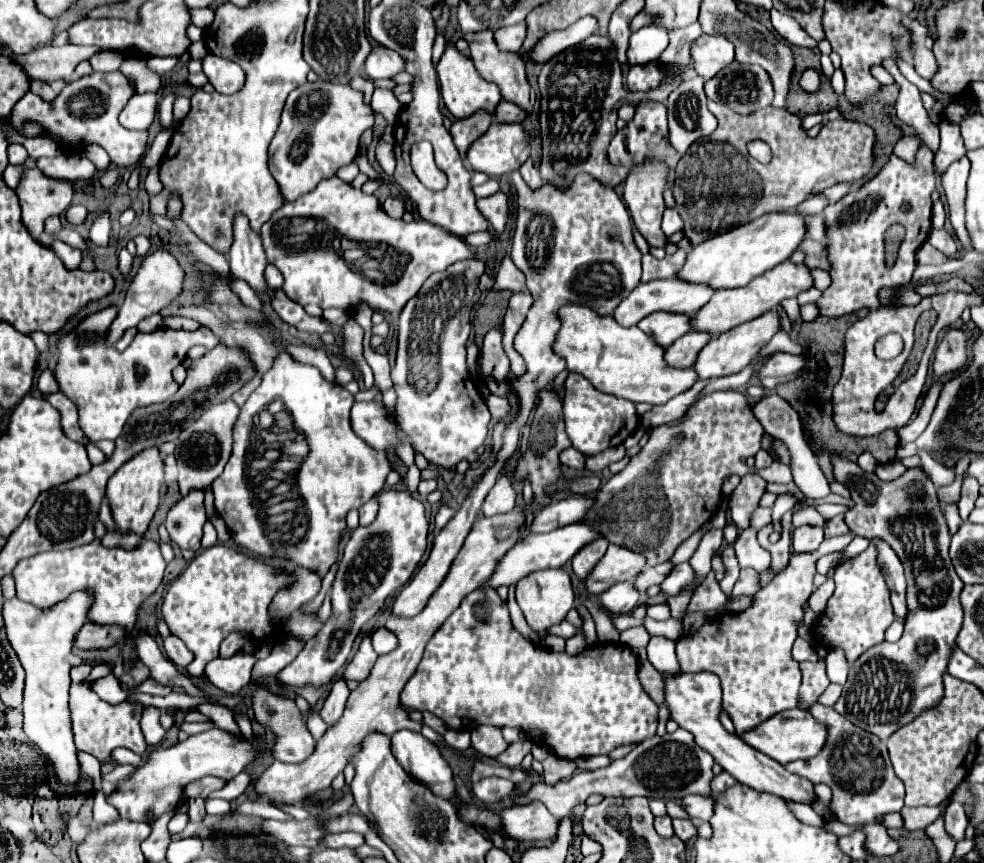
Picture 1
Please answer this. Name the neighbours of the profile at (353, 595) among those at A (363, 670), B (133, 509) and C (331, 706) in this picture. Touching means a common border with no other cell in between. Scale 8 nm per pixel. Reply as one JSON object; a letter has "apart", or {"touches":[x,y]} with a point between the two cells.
{"A":{"touches":[344,666]},"B":"apart","C":{"touches":[332,680]}}

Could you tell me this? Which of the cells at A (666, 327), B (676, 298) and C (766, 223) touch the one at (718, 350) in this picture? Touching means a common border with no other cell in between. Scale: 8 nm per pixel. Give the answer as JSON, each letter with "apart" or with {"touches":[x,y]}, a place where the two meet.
{"A":"apart","B":"apart","C":"apart"}

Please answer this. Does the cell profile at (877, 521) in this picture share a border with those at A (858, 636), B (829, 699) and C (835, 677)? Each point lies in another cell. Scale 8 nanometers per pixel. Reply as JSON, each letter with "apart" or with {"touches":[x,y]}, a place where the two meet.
{"A":{"touches":[867,649]},"B":{"touches":[839,696]},"C":{"touches":[847,675]}}

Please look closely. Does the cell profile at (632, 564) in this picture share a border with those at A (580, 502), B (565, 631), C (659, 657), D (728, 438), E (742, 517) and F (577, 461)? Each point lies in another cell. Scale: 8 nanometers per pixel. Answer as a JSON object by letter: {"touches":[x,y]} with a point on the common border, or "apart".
{"A":"apart","B":"apart","C":"apart","D":{"touches":[631,550]},"E":"apart","F":"apart"}

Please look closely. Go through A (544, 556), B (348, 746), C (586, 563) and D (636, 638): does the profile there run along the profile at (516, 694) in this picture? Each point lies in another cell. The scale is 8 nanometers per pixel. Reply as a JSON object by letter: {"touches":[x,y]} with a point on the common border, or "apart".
{"A":{"touches":[488,587]},"B":{"touches":[425,646]},"C":"apart","D":{"touches":[625,646]}}

